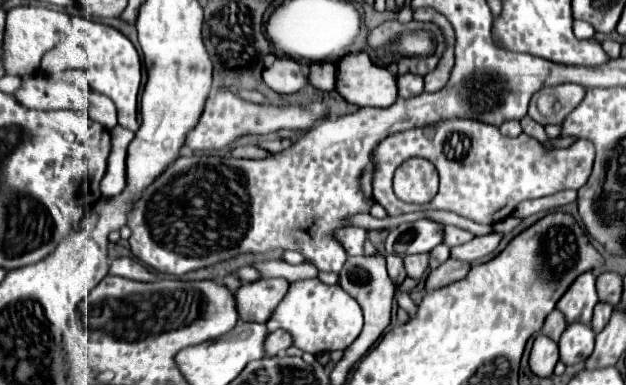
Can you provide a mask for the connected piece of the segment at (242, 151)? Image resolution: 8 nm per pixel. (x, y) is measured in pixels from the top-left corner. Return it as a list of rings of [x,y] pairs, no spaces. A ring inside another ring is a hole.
[[[236,146],[230,154],[234,158],[264,158],[268,152],[264,152],[262,148],[258,150],[258,146]]]

